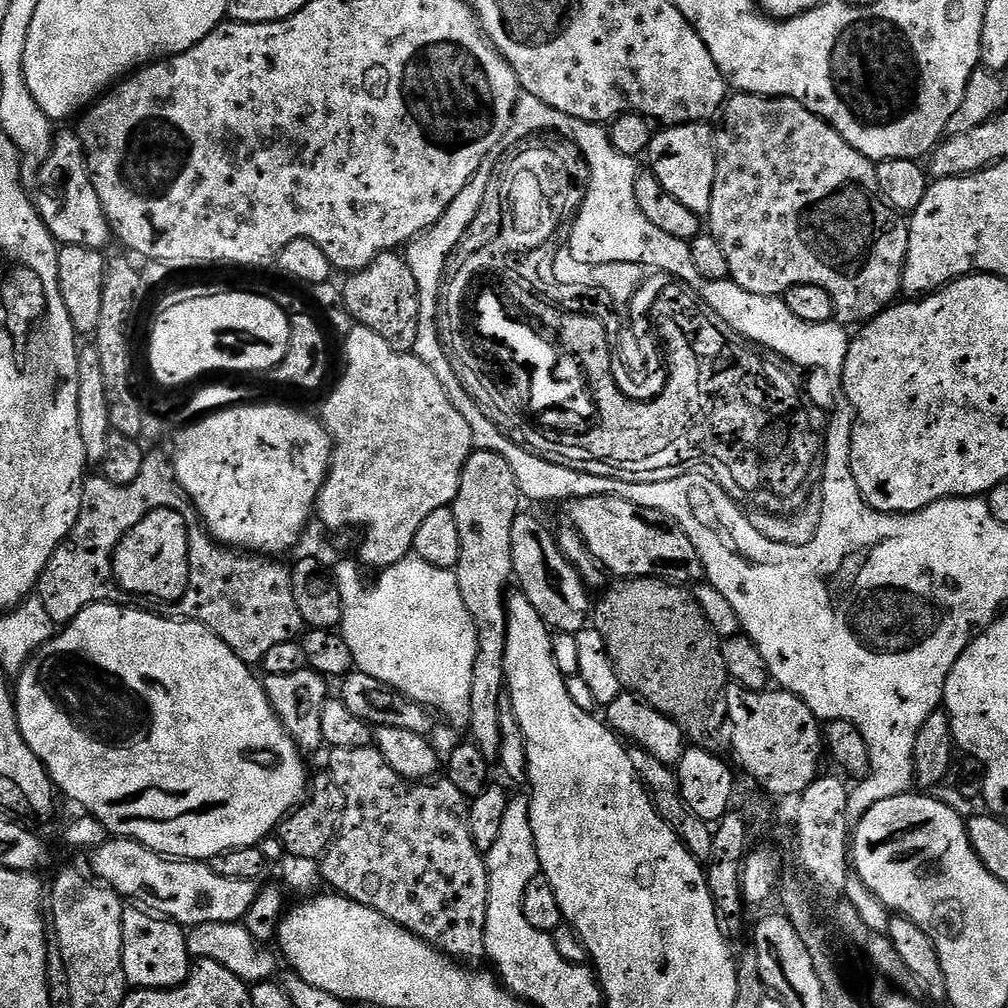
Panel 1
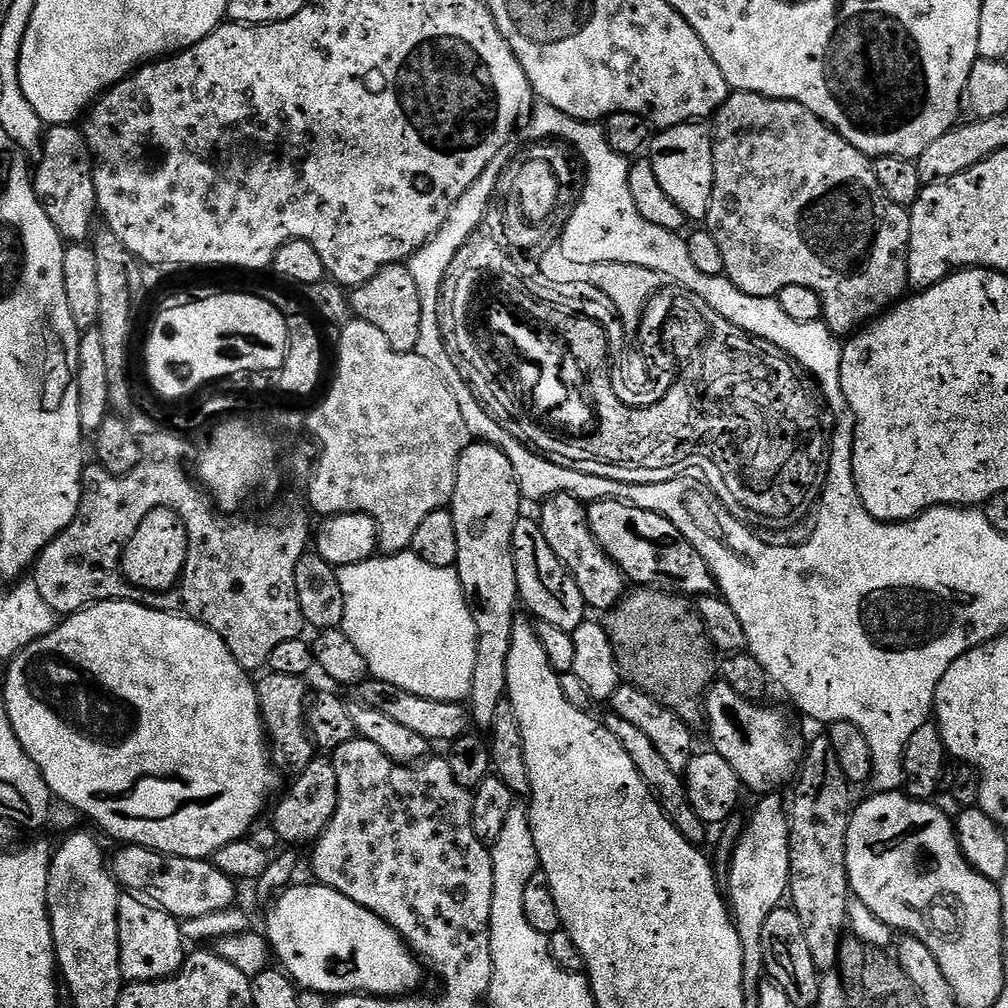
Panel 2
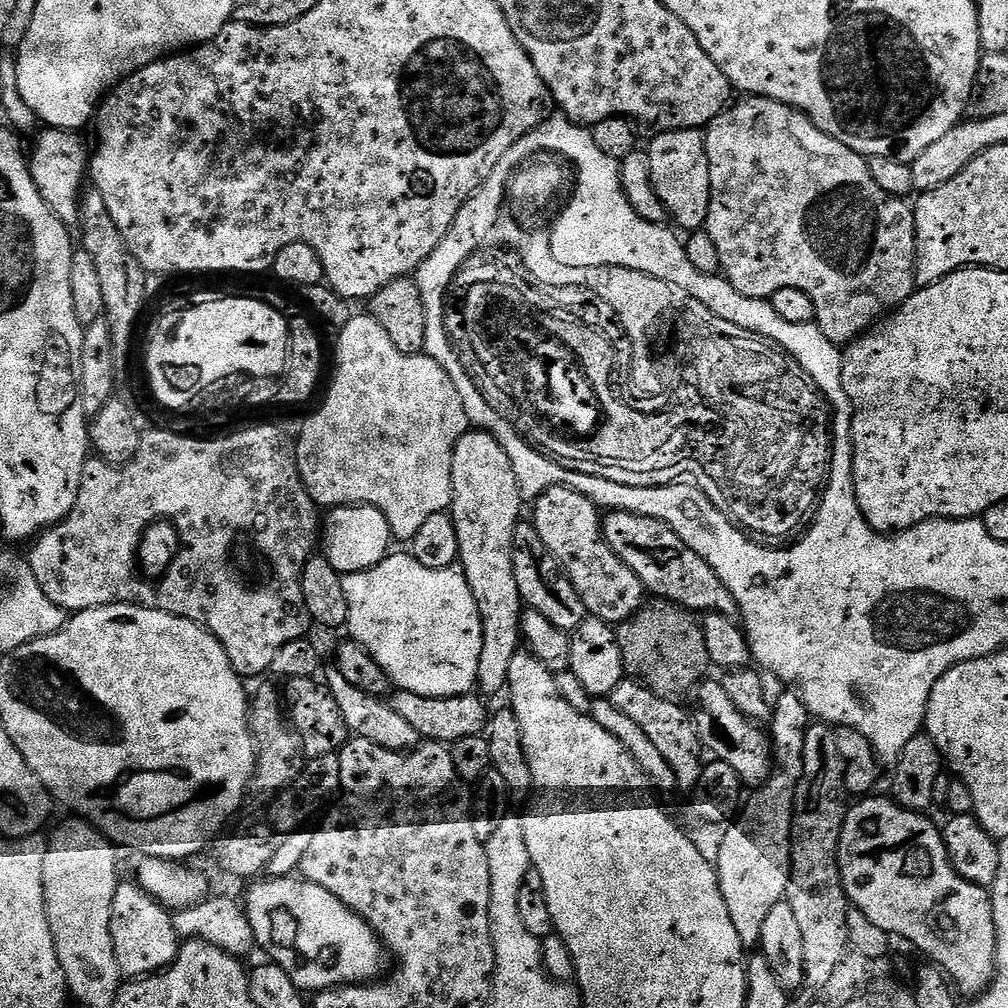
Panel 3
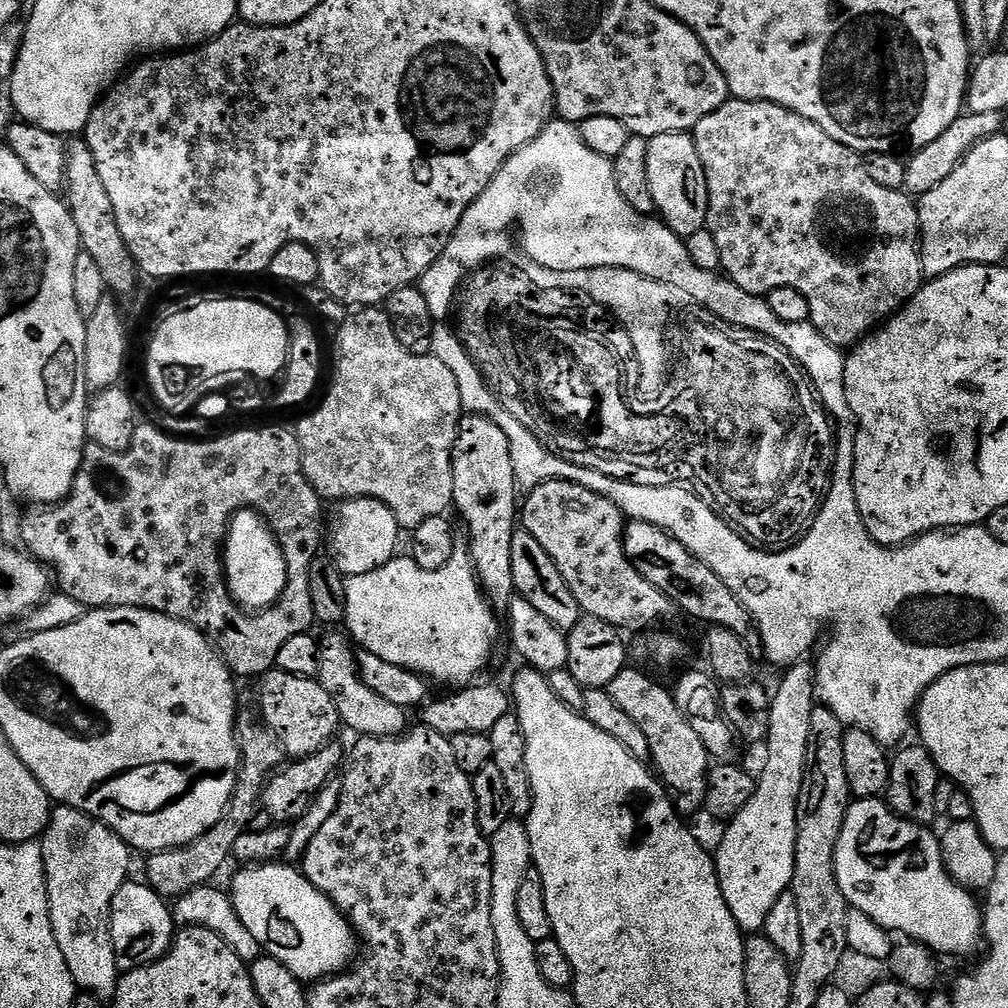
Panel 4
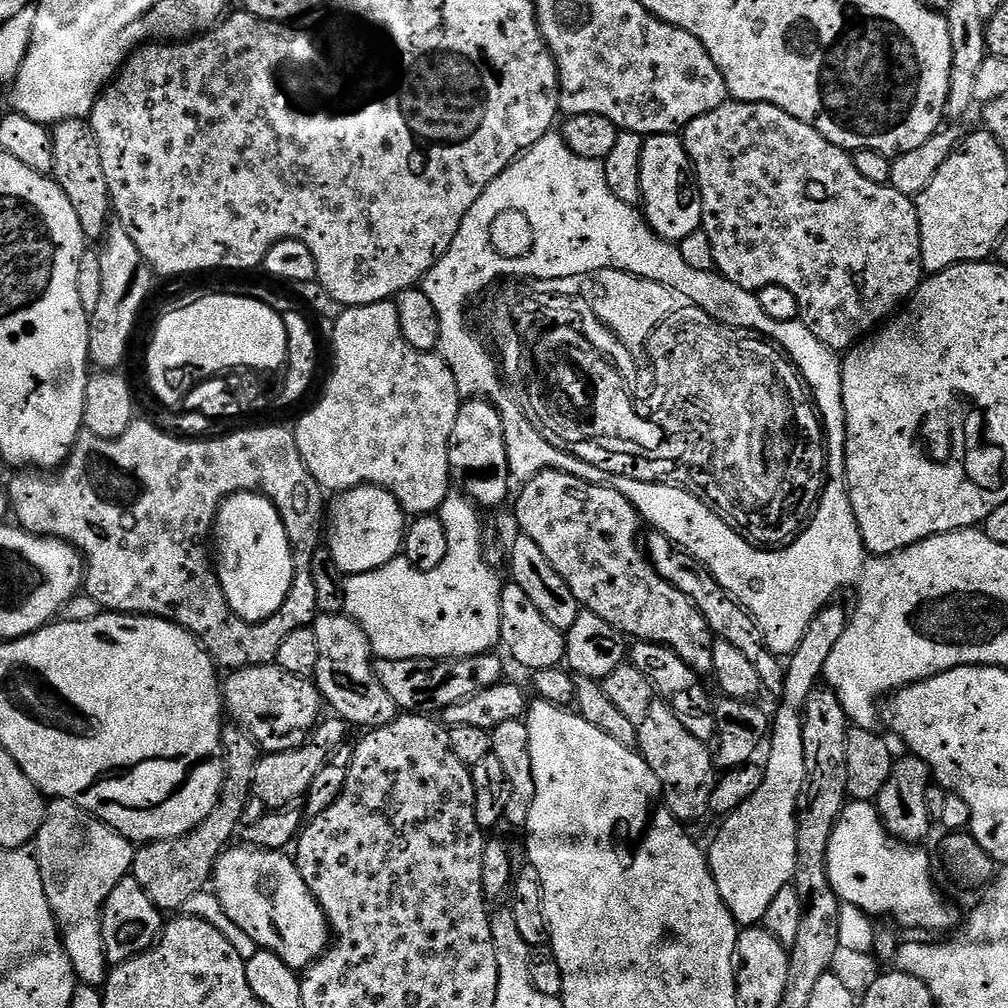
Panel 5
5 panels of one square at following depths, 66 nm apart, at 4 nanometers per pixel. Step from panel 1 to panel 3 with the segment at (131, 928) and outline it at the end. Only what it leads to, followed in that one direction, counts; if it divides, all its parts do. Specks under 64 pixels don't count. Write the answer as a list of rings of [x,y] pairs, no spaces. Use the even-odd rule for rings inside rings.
[[[135,882],[121,883],[116,891],[112,907],[112,937],[118,966],[128,978],[147,978],[163,972],[175,962],[182,947],[173,913]]]

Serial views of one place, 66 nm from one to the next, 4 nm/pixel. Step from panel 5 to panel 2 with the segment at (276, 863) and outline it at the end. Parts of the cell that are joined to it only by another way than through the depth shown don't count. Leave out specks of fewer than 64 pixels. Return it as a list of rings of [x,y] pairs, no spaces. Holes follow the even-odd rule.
[[[319,882],[311,883],[285,888],[275,897],[273,908],[268,912],[266,939],[275,959],[280,959],[279,967],[291,976],[293,984],[305,993],[320,993],[325,998],[357,994],[403,998],[415,993],[426,972],[408,943],[386,921],[378,918],[378,914],[346,898],[346,894]]]

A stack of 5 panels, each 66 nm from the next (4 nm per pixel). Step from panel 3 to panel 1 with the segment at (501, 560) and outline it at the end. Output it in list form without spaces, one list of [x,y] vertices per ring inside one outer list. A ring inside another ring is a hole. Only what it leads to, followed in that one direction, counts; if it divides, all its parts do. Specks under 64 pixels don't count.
[[[473,451],[462,470],[462,482],[451,510],[458,522],[462,538],[462,558],[454,569],[462,602],[470,610],[474,622],[478,654],[474,654],[474,674],[470,678],[470,718],[467,731],[472,732],[471,743],[482,750],[490,762],[500,759],[502,722],[498,718],[498,702],[506,694],[504,667],[506,666],[506,597],[514,580],[510,529],[521,511],[520,484],[510,470],[510,462],[493,452]]]

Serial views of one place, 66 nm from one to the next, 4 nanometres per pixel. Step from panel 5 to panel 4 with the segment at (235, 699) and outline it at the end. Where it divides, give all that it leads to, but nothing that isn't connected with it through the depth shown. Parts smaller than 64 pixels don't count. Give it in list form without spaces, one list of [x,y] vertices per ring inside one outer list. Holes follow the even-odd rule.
[[[273,670],[259,677],[258,684],[259,719],[292,760],[301,760],[304,756],[314,754],[337,739],[336,731],[342,728],[338,706],[334,706],[334,698],[326,694],[319,679]]]

